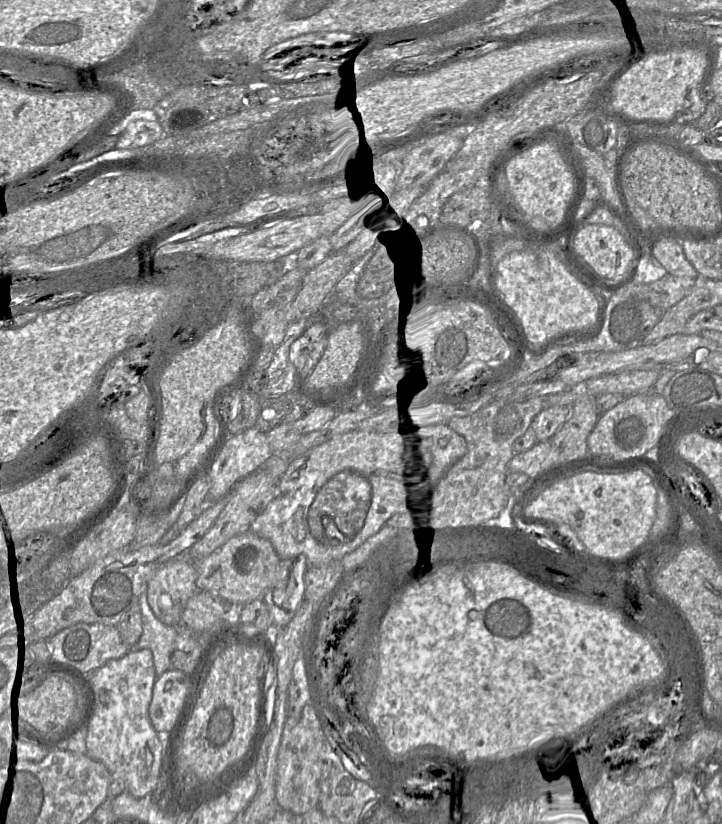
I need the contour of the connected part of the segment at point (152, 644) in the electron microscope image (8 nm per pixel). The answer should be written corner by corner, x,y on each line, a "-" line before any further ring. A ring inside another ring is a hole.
141,596
139,609
144,618
144,629
138,648
149,648
153,656
156,675
159,677
169,669
174,669
171,655
175,650
178,629
162,622
150,607
146,596

